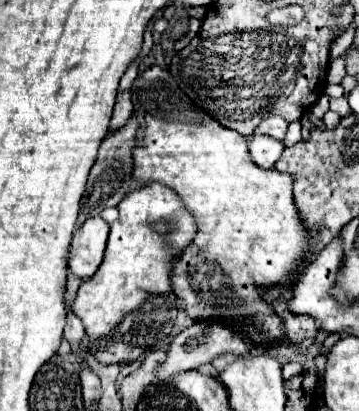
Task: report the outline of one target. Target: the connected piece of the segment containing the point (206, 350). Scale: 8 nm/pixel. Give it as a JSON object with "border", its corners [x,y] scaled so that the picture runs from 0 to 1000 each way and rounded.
{"border":[[[585,781],[585,791],[546,786],[546,791],[524,796],[524,800],[513,800],[501,815],[490,815],[485,830],[468,839],[462,878],[429,903],[423,932],[474,927],[474,922],[485,922],[496,908],[546,898],[546,893],[557,893],[557,888],[568,888],[568,883],[591,883],[602,869],[630,864],[630,859],[646,859],[646,864],[680,864],[685,854],[696,854],[696,844],[702,844],[702,839],[696,839],[674,815],[646,810],[641,800],[618,796],[618,791],[602,786],[602,781]]]}

